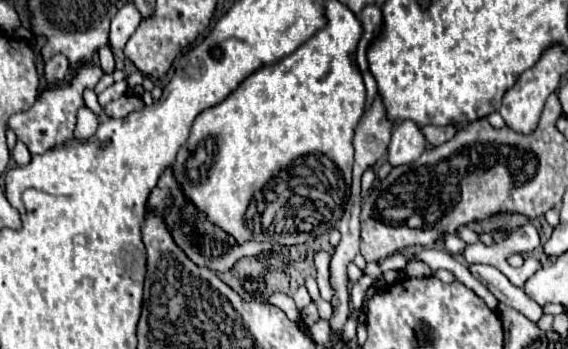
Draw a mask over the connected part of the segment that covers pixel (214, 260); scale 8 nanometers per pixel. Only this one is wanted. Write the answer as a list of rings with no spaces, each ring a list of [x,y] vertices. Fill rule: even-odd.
[[[165,170],[165,174],[159,178],[157,186],[151,190],[151,196],[149,196],[147,206],[159,210],[165,216],[165,220],[167,220],[167,224],[171,228],[171,234],[173,234],[173,240],[177,242],[177,246],[183,248],[183,252],[195,264],[207,266],[209,270],[225,272],[225,270],[231,270],[235,266],[235,262],[239,258],[243,258],[245,254],[247,256],[259,256],[263,252],[269,252],[269,244],[267,242],[245,242],[245,244],[237,244],[221,228],[217,228],[211,222],[207,222],[205,220],[205,214],[197,212],[195,206],[185,200],[185,196],[179,190],[179,184],[173,180],[173,176],[171,176],[169,170]]]

